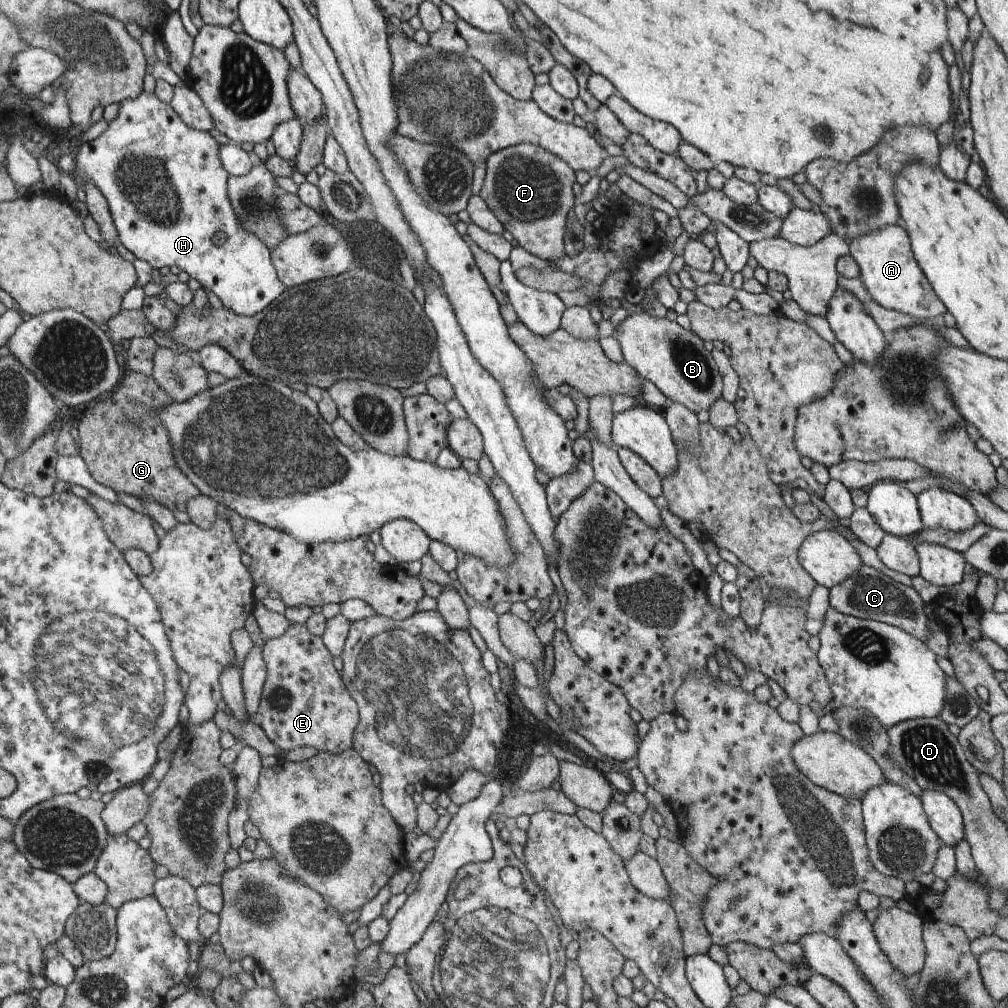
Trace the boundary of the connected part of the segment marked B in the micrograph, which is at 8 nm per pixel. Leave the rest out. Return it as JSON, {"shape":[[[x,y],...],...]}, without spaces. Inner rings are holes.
{"shape":[[[630,313],[618,325],[604,317],[598,324],[598,338],[614,337],[621,346],[626,363],[637,374],[654,383],[670,400],[687,406],[697,413],[702,408],[709,410],[712,403],[721,397],[722,374],[714,364],[712,353],[704,348],[704,341],[684,329],[677,321],[666,316],[656,318],[646,313]]]}

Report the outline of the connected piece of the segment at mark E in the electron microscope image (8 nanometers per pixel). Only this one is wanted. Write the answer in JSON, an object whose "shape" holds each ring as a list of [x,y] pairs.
{"shape":[[[291,624],[278,638],[267,639],[263,646],[267,674],[265,688],[256,714],[258,726],[277,748],[292,750],[300,746],[314,746],[320,752],[339,755],[352,748],[352,736],[358,726],[358,706],[348,694],[324,639],[311,632],[306,625]]]}

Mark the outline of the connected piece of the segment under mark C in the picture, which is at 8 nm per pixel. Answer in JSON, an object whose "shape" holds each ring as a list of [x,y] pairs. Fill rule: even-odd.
{"shape":[[[865,565],[859,566],[857,574],[852,574],[829,588],[829,606],[838,612],[888,623],[923,641],[929,634],[925,605],[914,587],[897,583],[884,573],[873,571],[871,567]]]}

